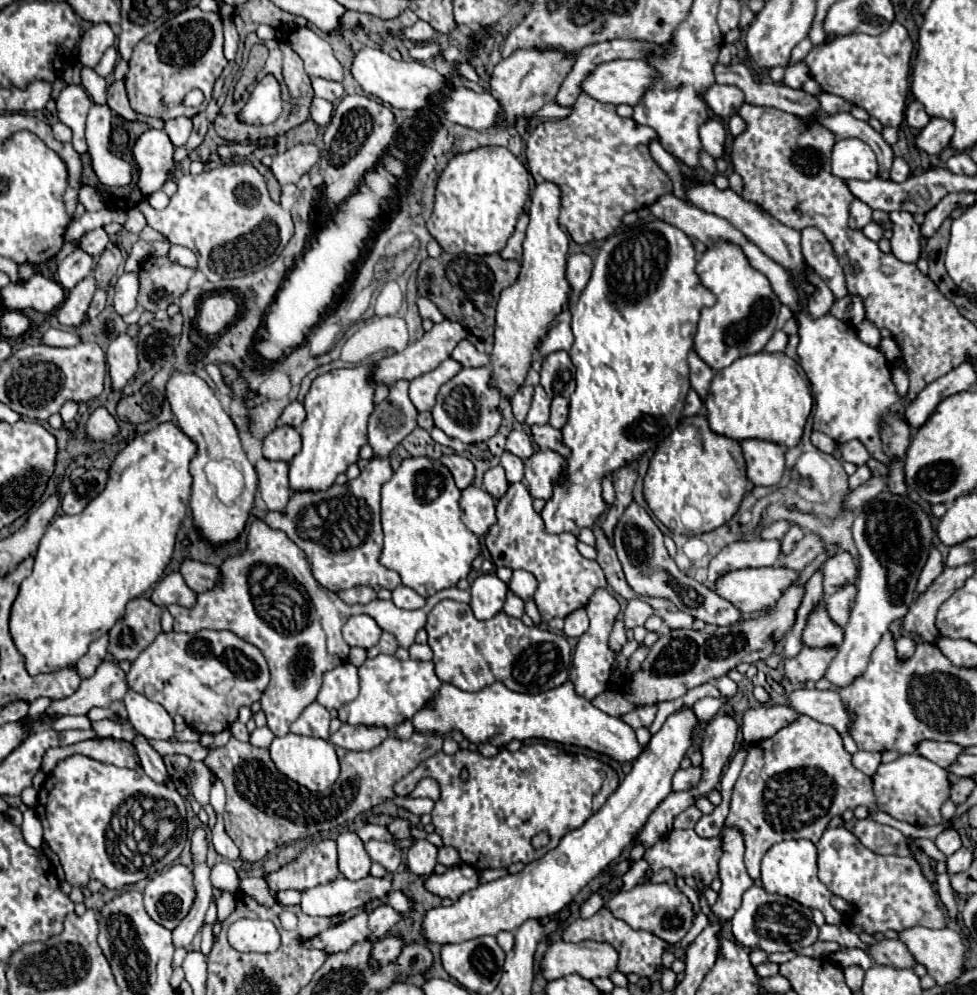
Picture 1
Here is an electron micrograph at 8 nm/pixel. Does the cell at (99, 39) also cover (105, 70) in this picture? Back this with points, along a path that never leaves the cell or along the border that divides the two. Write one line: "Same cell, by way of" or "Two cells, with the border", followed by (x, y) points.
Two cells, with the border (95, 69), (96, 66), (99, 64), (100, 60), (102, 59), (106, 50), (110, 48), (112, 45), (116, 44)

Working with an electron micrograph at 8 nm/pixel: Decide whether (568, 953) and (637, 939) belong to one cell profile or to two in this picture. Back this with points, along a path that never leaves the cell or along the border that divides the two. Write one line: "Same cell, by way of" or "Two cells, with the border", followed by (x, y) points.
Two cells, with the border (563, 939), (565, 942), (570, 943), (592, 940), (610, 944), (618, 952), (616, 971)

